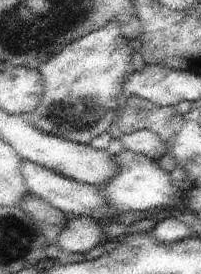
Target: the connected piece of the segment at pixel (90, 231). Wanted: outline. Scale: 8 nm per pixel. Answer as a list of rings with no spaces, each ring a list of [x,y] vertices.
[[[79,216],[68,220],[58,235],[58,242],[69,253],[87,253],[103,244],[105,227],[97,218]]]

